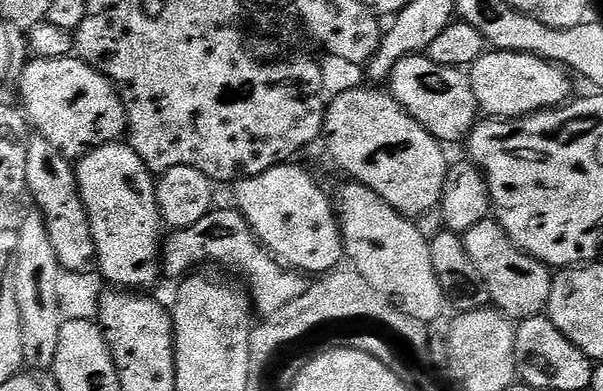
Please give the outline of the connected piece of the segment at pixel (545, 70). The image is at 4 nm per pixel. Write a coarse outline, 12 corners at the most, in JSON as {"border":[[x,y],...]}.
{"border":[[509,50],[470,67],[489,119],[563,106],[573,79],[557,63]]}

